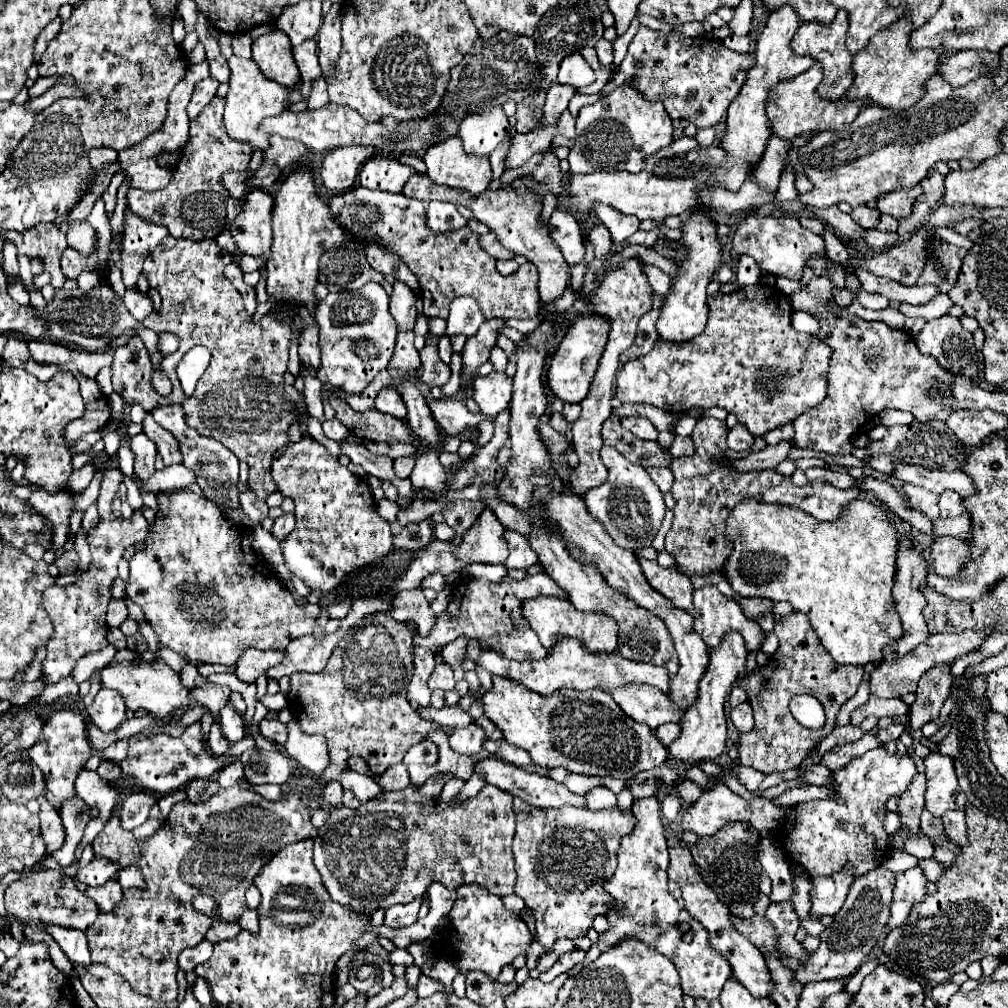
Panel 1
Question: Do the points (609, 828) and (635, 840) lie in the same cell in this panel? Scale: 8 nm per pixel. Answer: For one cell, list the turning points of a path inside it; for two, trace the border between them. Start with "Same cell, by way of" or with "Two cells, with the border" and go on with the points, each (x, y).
Two cells, with the border (604, 886), (603, 884), (616, 872), (619, 842), (624, 838), (625, 834), (630, 833), (635, 827), (636, 820), (635, 816), (632, 815), (631, 809)

